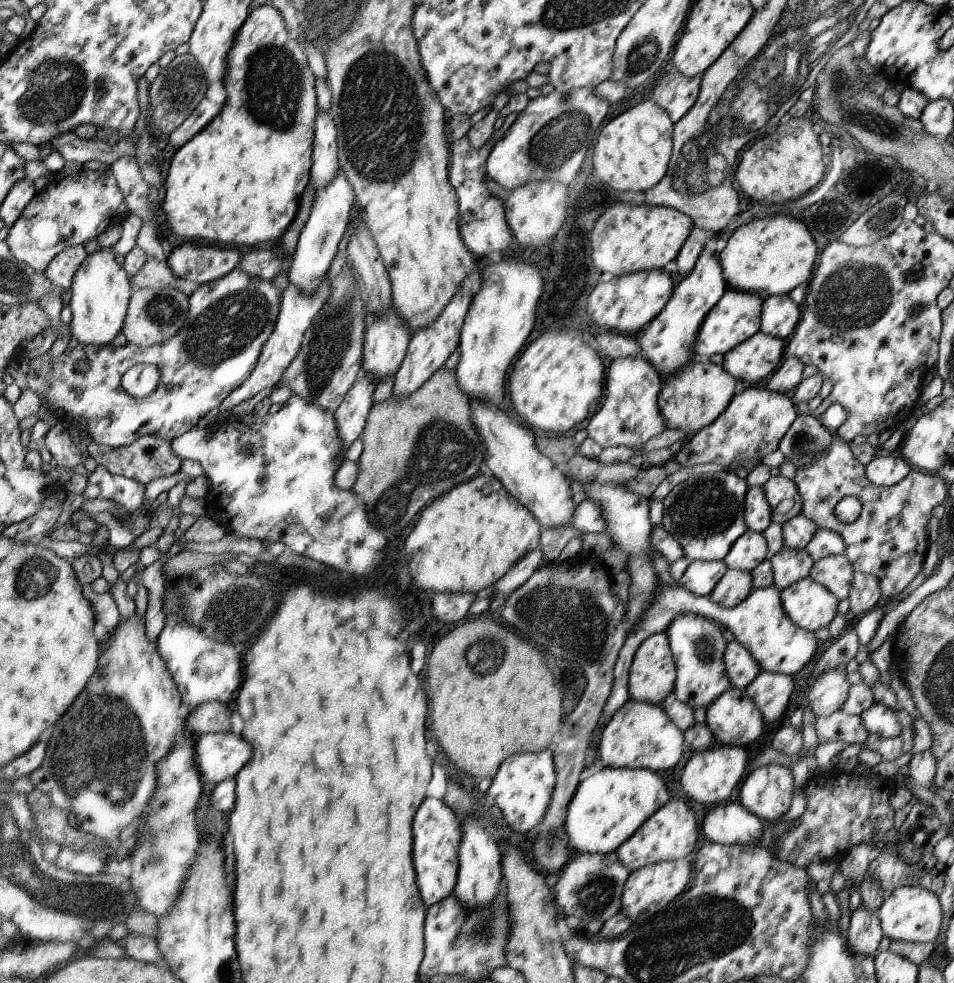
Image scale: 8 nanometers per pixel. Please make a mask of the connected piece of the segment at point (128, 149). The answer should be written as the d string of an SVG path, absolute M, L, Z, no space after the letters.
M69 131L57 135L49 143L49 147L51 147L51 150L59 152L66 161L78 162L84 165L91 161L100 160L110 166L118 156L135 156L138 138L138 135L134 139L121 138L116 147L110 147L103 140L83 140L75 136L74 132Z

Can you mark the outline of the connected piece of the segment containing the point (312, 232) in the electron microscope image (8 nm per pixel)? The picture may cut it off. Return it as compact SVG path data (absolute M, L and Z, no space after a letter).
M340 168L336 177L329 184L315 192L310 218L300 234L296 252L291 256L292 266L288 268L290 283L306 293L312 293L318 289L324 276L328 275L332 262L338 256L338 245L351 222L355 199L353 185L349 182L344 170Z

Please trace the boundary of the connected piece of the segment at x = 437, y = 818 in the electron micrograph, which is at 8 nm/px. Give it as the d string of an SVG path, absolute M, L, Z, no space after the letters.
M426 798L414 816L414 850L412 860L416 868L416 882L426 906L437 904L453 894L459 870L458 846L461 840L461 824L455 813L436 798Z

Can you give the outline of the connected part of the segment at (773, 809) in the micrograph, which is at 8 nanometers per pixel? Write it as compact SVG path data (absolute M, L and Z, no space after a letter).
M772 764L753 768L739 788L738 802L759 820L778 821L789 812L793 800L792 768Z

